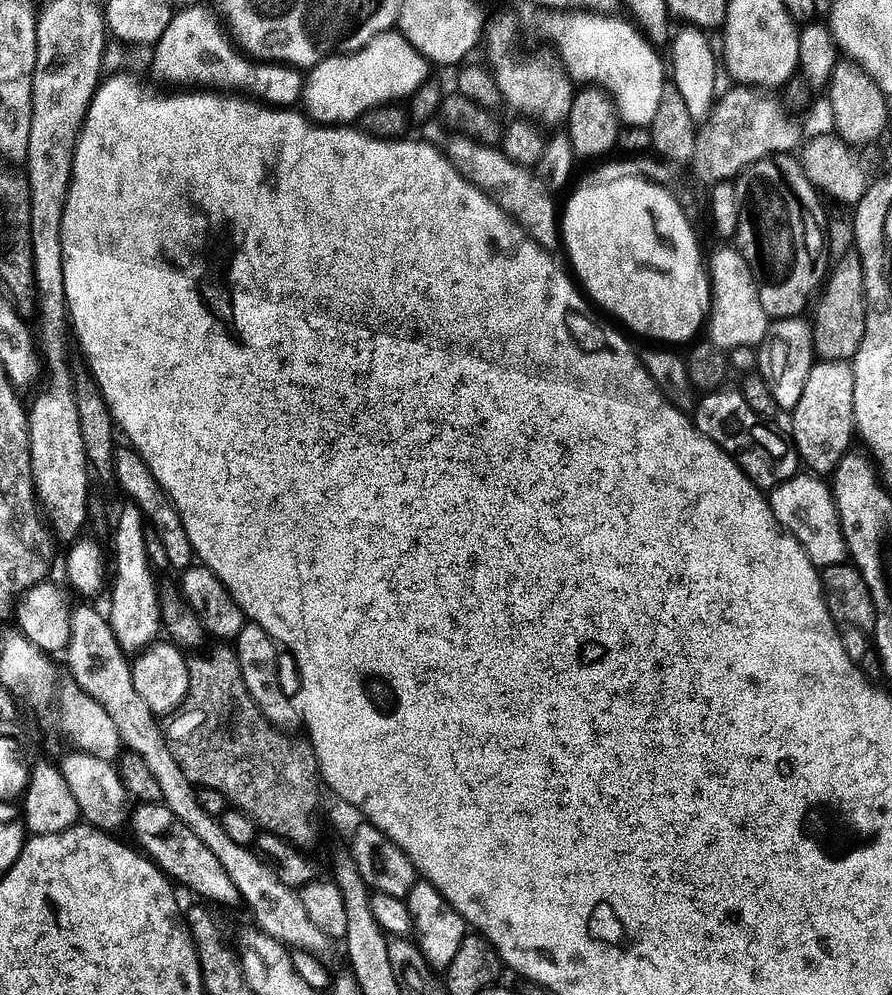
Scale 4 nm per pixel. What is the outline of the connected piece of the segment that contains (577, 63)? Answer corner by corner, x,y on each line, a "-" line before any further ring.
592,15
589,20
568,20
568,36
560,36
564,28
556,24
556,32
548,28
542,38
555,46
575,83
601,87
612,97
617,115
627,127
649,127
658,113
664,86
668,82
668,72
650,40
627,19
611,15

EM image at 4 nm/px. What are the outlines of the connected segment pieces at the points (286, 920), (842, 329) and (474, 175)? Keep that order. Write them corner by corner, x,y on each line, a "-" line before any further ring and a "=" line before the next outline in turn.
88,606
75,609
71,616
71,637
68,639
64,658
72,672
73,683
98,701
113,719
120,731
123,747
143,758
148,765
150,773
160,786
164,806
218,858
222,868
237,886
241,901
248,904
254,916
255,927
289,948
322,956
328,946
331,946
331,939
310,922
297,891
282,884
274,869
255,851
231,841
226,836
223,823
199,805
197,789
186,778
185,772
174,758
159,717
152,713
134,686
129,657
121,648
109,619
=
849,252
833,265
819,300
812,319
815,355
824,362
849,363
855,359
866,332
865,278
861,260
855,252
=
453,137
452,142
446,147
446,155
451,164
464,180
470,182
474,187
481,189
490,199
500,207
512,220
516,221
521,229
544,251
555,251
562,242
562,232
560,229
560,214
558,206
556,208
552,198
553,195
543,187
536,179
535,173
527,168
518,167
516,163
510,162
501,149
482,146
481,143
464,137

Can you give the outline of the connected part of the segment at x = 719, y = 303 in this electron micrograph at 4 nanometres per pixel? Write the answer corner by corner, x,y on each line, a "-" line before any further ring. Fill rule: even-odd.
730,248
715,254
713,260
710,260
708,273
713,288
713,303
708,320
709,341
726,352
740,348
760,347
772,319
762,306
760,291
749,263
737,249

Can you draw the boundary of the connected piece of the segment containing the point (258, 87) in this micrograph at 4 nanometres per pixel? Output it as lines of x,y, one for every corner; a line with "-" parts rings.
181,8
173,15
170,26
166,26
166,34
162,34
151,53
153,74
162,83
176,84
172,86
180,90
219,90
225,94
247,94
274,108
295,109
304,98
305,73
291,64
269,64
251,59
247,52
236,47
236,41
232,39
223,19
209,8

